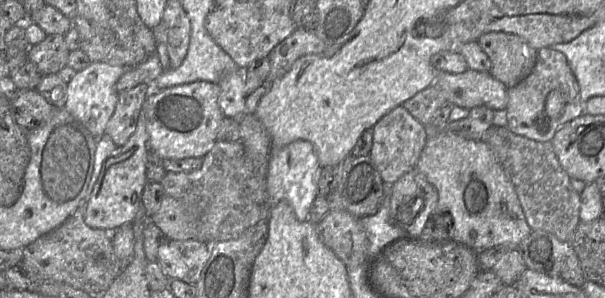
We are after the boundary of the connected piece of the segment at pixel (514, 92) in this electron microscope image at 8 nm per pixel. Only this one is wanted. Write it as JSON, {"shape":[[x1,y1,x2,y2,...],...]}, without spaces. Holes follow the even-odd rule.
{"shape":[[544,47,538,50,531,73,514,87,508,88,507,128,514,134,539,142,552,141,559,128,584,113,580,87,564,54],[552,90,562,93,565,105,561,115,552,119,545,112,545,102]]}

